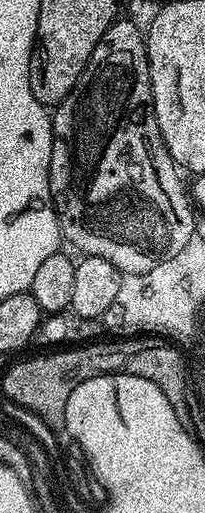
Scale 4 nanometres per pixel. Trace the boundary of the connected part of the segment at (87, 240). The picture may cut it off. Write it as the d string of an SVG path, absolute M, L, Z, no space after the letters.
M117 19L106 35L102 35L98 47L94 47L94 55L90 55L88 65L68 98L55 106L51 114L48 192L56 207L58 229L63 240L74 243L83 256L114 263L121 275L146 273L175 252L182 251L185 245L174 210L162 191L143 141L144 129L152 123L157 123L157 119L153 113L145 34L131 19Z

